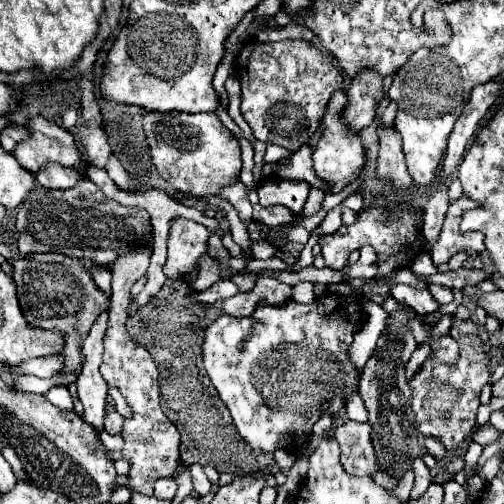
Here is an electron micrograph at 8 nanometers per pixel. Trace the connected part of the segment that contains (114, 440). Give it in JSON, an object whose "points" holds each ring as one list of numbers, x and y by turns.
{"points":[[102,431,102,433,100,433,100,437,102,437,102,443,104,443,104,447,106,447,108,451,122,449,122,445,124,445,122,435,108,435,106,431]]}

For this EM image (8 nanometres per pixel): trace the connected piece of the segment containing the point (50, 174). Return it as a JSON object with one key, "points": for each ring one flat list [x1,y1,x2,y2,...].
{"points":[[48,165,44,171,40,171,36,175,36,181,46,189,70,189,70,187,76,187,82,177,84,175,78,173,76,169,60,167,60,165]]}

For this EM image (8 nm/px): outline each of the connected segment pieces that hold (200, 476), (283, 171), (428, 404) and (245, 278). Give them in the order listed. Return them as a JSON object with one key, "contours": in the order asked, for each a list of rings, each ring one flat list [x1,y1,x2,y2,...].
{"contours":[[[192,465,190,467,190,473,192,473,192,483,194,483,194,491,198,493,198,495,208,495,210,493,210,489,212,489,212,483,208,481,208,477,204,475,204,471,202,471,202,467,200,465]],[[304,145,300,151,296,151,290,159,284,159,280,171,276,171,282,179,298,179,298,181,308,181,312,187,324,191,328,181,322,181,316,177,314,167,312,167,312,145]],[[454,319,450,335,456,339,460,349,460,359,452,367,444,367,440,363,428,363,420,367,420,371,410,379,412,387,412,409,416,413,418,429,424,437,436,437,442,441,446,451,454,451,462,445,466,437,472,435,476,427,476,411,480,407,480,389,488,383,492,369,490,359,484,351,484,343,478,337,478,329,472,321]],[[236,275,236,277,232,277,232,281,238,285,240,293,246,293,246,291,252,291,256,277,254,275]]]}

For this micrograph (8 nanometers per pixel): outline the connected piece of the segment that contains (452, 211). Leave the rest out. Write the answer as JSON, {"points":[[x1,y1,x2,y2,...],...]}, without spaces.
{"points":[[462,195,458,201,454,201,448,207,442,231,430,249,430,257,432,257,432,263,436,267,442,263,448,263,450,257,462,249,474,249,476,253,482,253,486,249,484,247,484,235,480,231,466,231,466,233,460,231,462,215,474,207,478,207,478,201,472,201,466,195]]}

